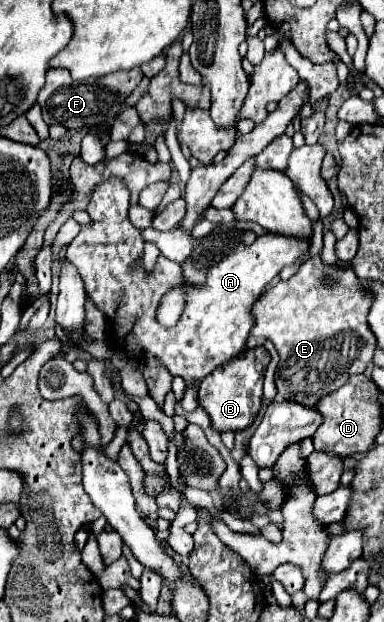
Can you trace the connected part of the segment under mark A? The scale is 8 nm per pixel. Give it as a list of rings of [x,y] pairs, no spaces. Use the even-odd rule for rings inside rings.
[[[112,177],[100,183],[86,209],[90,225],[84,225],[66,247],[66,257],[82,275],[90,299],[106,315],[114,347],[120,347],[130,355],[138,351],[138,359],[158,359],[172,377],[182,377],[186,387],[192,387],[216,367],[240,355],[254,325],[250,315],[252,303],[282,267],[292,265],[300,255],[308,253],[310,245],[300,239],[268,233],[258,237],[250,247],[232,245],[226,249],[222,259],[208,269],[204,285],[186,285],[182,263],[170,261],[164,255],[158,255],[150,273],[144,269],[144,239],[140,229],[130,223],[128,207],[130,191],[122,179]],[[176,287],[186,289],[186,309],[178,323],[166,329],[156,321],[156,311],[162,297]]]

